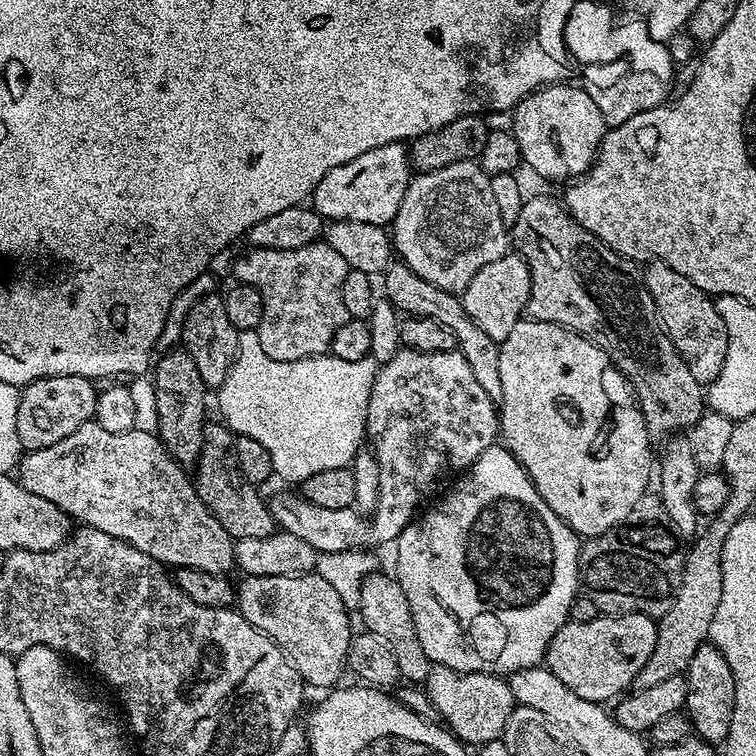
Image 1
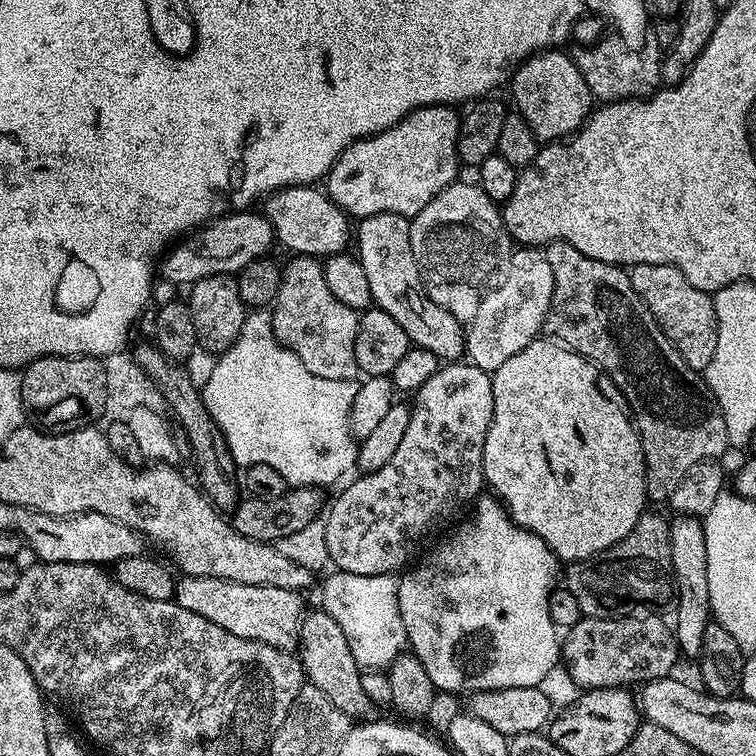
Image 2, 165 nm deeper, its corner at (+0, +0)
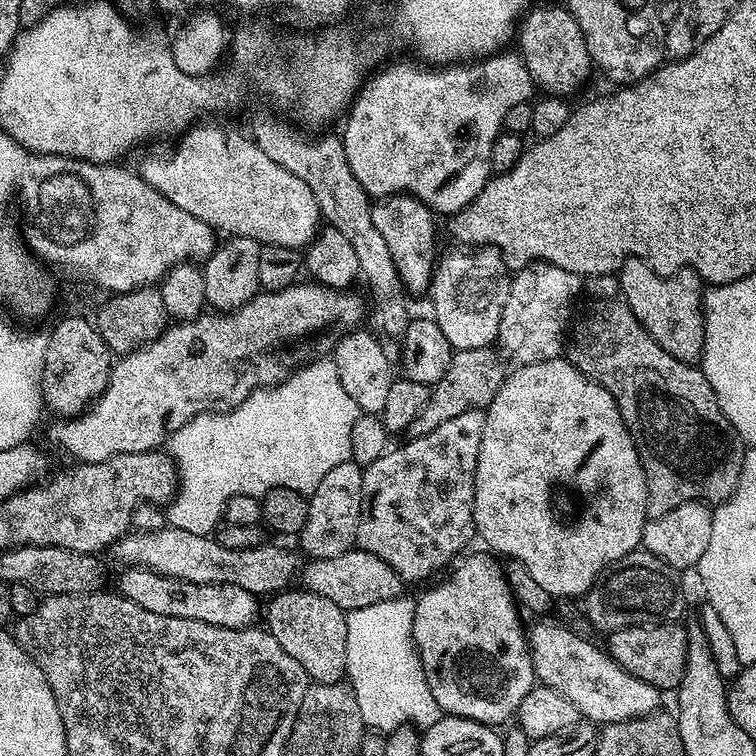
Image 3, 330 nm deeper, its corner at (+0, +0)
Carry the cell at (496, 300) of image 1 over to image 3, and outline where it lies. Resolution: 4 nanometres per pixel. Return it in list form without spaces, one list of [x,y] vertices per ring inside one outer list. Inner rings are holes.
[[[536,264],[519,269],[511,282],[497,336],[503,353],[526,364],[557,359],[566,340],[561,334],[570,322],[570,302],[583,291],[583,277],[561,267]]]

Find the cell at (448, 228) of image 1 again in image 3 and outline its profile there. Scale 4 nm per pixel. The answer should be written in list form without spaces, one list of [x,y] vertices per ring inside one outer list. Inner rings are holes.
[[[487,246],[460,251],[464,252],[448,252],[445,256],[443,253],[439,257],[430,285],[431,315],[442,334],[446,334],[446,342],[458,352],[497,343],[503,307],[512,284],[510,269],[499,252]]]

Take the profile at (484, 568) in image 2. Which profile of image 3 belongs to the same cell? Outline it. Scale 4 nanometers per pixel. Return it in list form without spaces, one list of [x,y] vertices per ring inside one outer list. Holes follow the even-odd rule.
[[[488,556],[470,557],[449,580],[415,597],[412,640],[420,655],[430,694],[434,694],[434,702],[438,702],[441,713],[476,720],[479,724],[500,726],[503,720],[511,721],[515,717],[522,698],[526,698],[528,691],[537,683],[537,678],[532,669],[526,628],[520,625],[521,613],[512,589],[501,572],[499,574],[495,562],[491,560],[493,557]]]

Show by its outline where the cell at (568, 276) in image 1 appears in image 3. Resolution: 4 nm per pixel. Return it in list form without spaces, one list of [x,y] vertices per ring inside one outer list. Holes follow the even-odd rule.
[[[615,275],[591,277],[587,281],[586,292],[592,295],[593,304],[586,305],[584,313],[575,317],[570,328],[573,344],[567,345],[566,356],[583,376],[602,385],[614,398],[644,467],[649,517],[662,516],[678,506],[689,504],[691,500],[727,500],[740,481],[746,448],[732,429],[726,414],[722,414],[714,390],[703,371],[691,363],[674,358],[662,350],[654,338],[650,338],[638,318],[634,318],[634,310],[630,310],[621,296],[620,281]]]

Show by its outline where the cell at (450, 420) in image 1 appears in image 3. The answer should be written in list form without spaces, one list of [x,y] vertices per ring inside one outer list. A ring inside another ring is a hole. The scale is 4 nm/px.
[[[473,410],[442,422],[430,434],[409,439],[409,444],[388,450],[363,469],[360,521],[356,544],[363,552],[382,558],[401,580],[424,580],[440,572],[476,536],[474,490],[476,489],[476,455],[482,446],[484,412]]]

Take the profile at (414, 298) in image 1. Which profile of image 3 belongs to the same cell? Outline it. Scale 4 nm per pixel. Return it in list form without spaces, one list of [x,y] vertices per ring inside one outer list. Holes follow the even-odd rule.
[[[401,194],[399,196],[385,196],[377,199],[372,205],[372,220],[374,227],[382,234],[383,241],[386,242],[387,249],[393,256],[393,264],[396,267],[396,272],[399,276],[399,283],[404,288],[408,287],[412,292],[429,291],[432,283],[432,273],[434,271],[434,261],[428,256],[428,251],[436,248],[436,220],[432,209],[425,206],[418,198]]]

